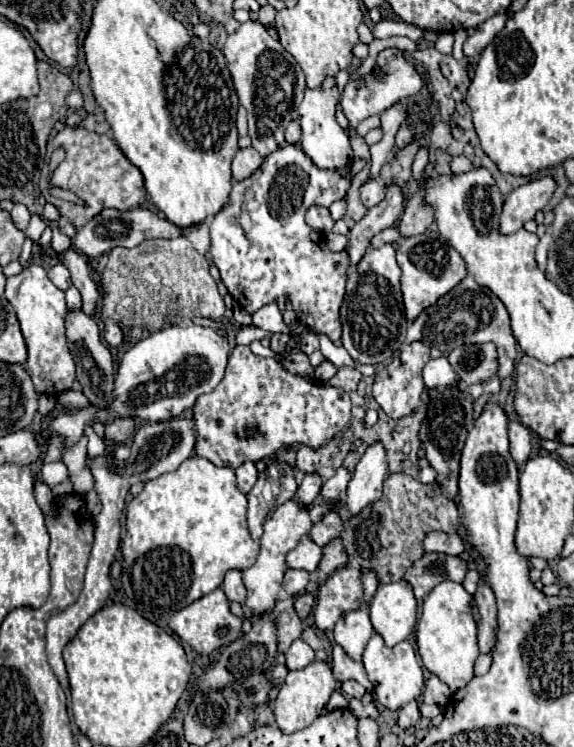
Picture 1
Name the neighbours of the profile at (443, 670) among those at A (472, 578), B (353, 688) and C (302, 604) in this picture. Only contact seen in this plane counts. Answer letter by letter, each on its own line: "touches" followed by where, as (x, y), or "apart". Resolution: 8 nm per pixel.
A: touches (466, 590)
B: apart
C: apart

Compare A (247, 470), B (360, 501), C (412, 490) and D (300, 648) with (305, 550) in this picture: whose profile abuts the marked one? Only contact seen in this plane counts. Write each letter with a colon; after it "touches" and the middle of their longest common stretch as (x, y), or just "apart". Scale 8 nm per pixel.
A: apart
B: apart
C: touches (314, 542)
D: apart

